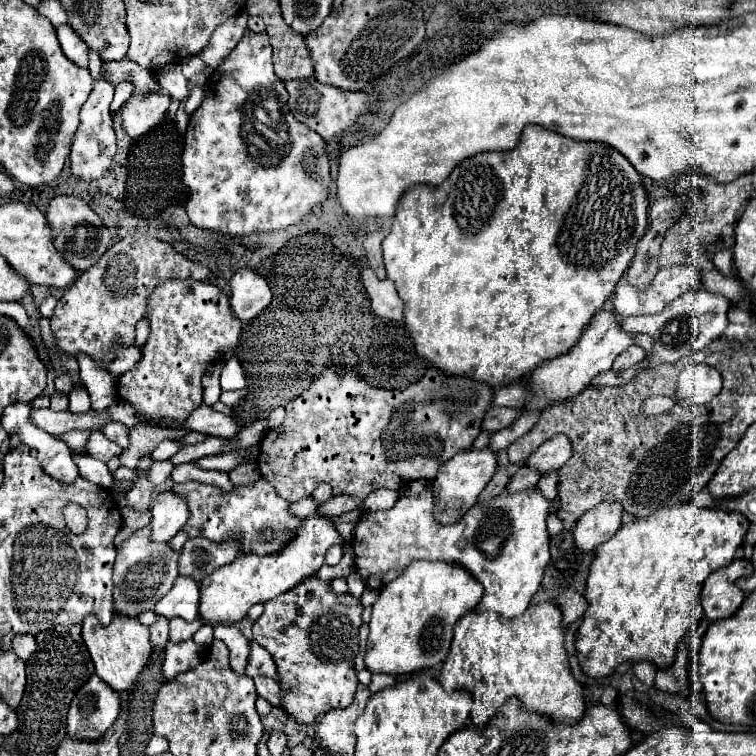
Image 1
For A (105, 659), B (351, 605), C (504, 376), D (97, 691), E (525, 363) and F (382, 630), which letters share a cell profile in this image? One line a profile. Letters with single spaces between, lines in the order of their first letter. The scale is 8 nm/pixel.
A
B
C E
D
F

